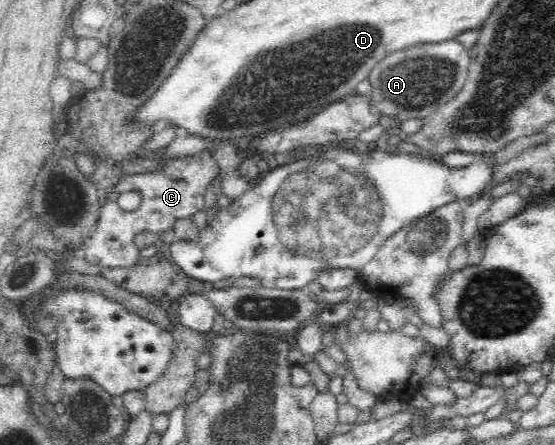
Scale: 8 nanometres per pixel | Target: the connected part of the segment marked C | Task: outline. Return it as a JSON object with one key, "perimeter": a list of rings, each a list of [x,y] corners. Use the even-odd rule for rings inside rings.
{"perimeter":[[[210,147],[200,149],[196,154],[190,156],[171,156],[167,154],[168,149],[162,148],[154,150],[151,154],[158,163],[158,168],[152,172],[138,172],[138,174],[123,175],[120,180],[106,187],[102,195],[102,206],[100,220],[98,220],[97,229],[93,232],[93,236],[88,240],[88,245],[83,251],[83,256],[93,265],[99,267],[126,268],[134,266],[138,260],[142,258],[141,248],[134,244],[134,236],[142,234],[142,232],[168,232],[174,228],[174,224],[182,218],[192,218],[196,212],[204,211],[204,191],[208,190],[208,186],[218,178],[220,168],[211,156]],[[136,191],[141,196],[141,204],[135,210],[122,210],[118,206],[118,196],[124,192]]]}

